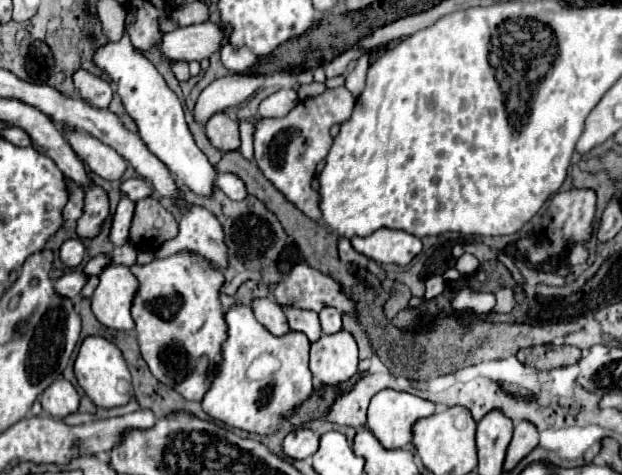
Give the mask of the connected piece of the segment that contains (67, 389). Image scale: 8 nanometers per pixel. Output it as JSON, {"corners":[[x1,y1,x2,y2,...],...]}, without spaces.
{"corners":[[59,378,41,394,41,404,45,414,53,418,65,418,79,410,79,394,71,382]]}

